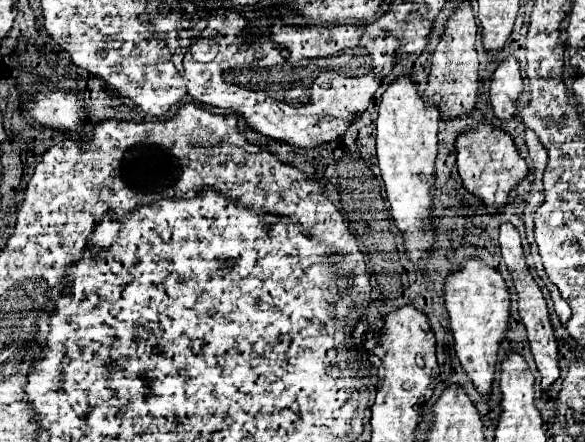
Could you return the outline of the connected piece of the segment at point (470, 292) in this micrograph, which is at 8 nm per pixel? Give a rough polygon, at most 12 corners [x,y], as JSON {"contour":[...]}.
{"contour":[[469,258],[445,278],[457,358],[489,394],[511,296]]}

